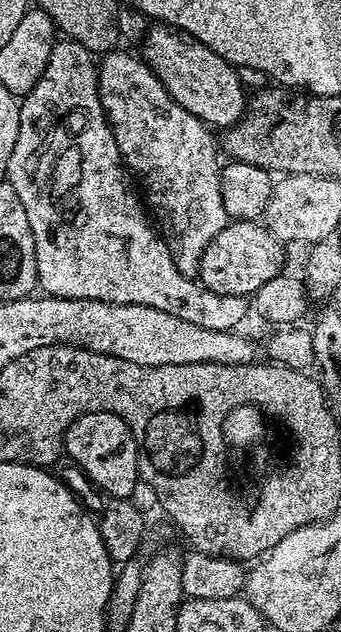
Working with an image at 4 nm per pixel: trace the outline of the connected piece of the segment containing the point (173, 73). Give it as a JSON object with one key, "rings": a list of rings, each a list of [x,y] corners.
{"rings":[[[152,24],[147,27],[142,42],[142,57],[166,92],[186,112],[198,116],[209,127],[227,128],[243,118],[246,111],[246,93],[240,83],[241,71],[235,66],[224,66],[226,59],[218,56],[204,42],[191,34],[181,33],[177,27],[167,24]]]}

